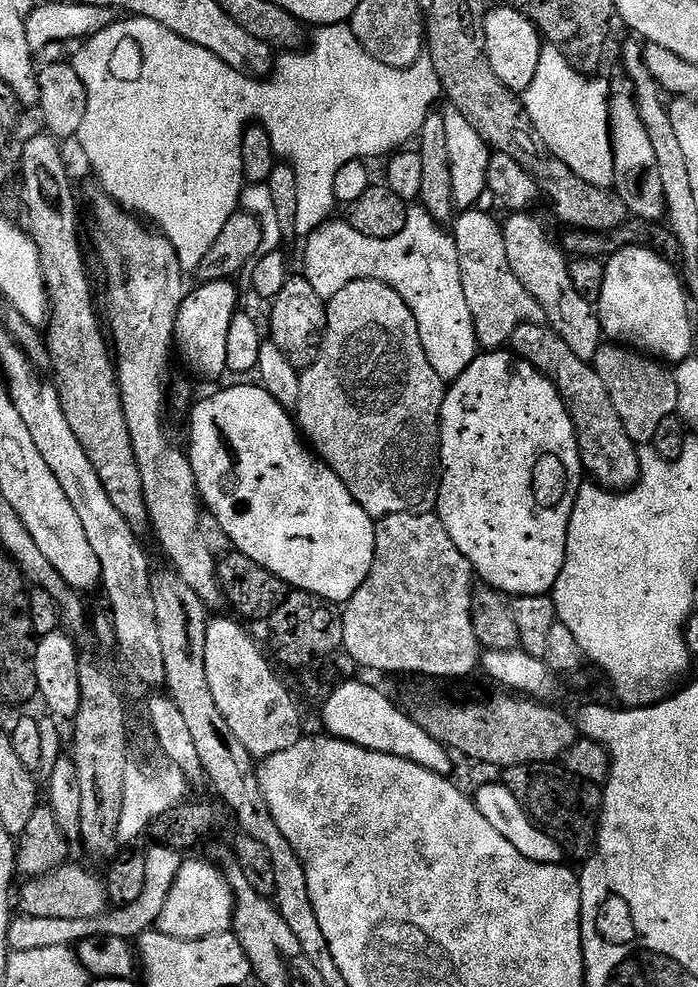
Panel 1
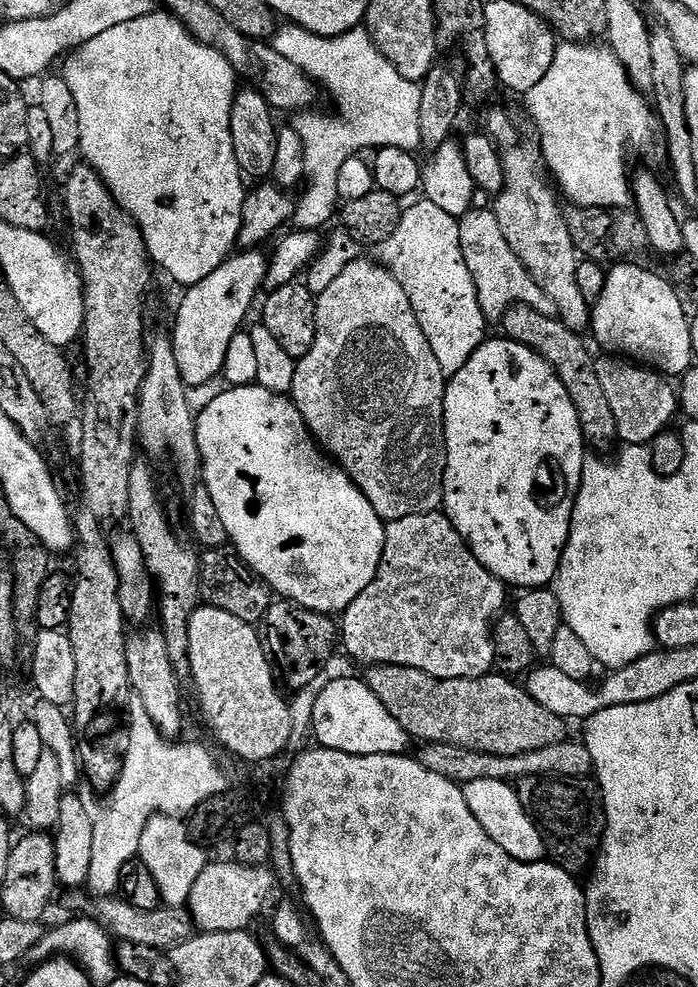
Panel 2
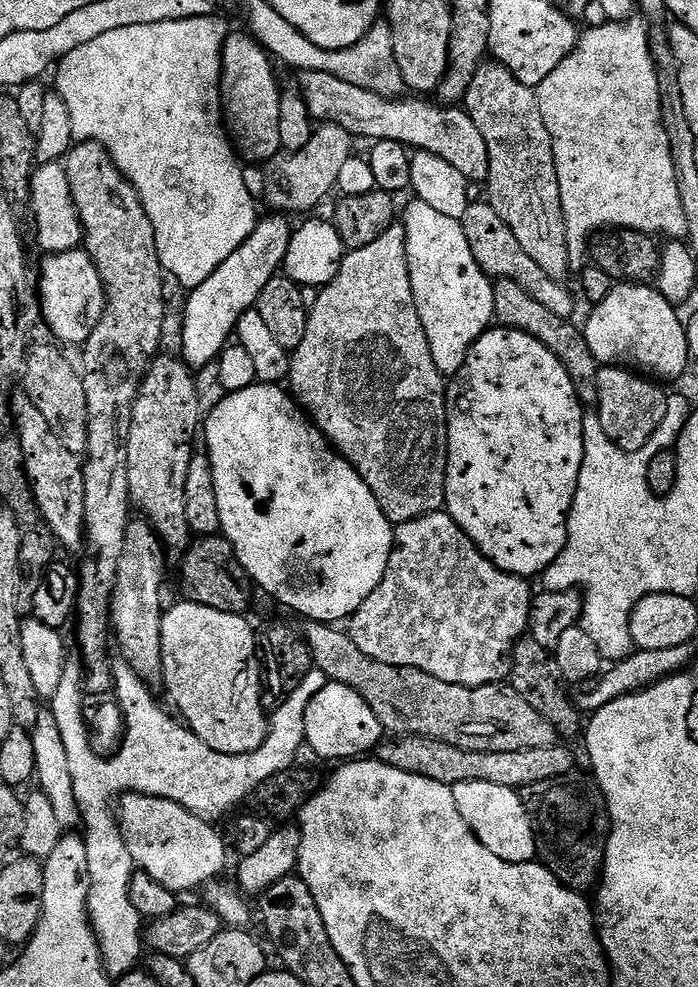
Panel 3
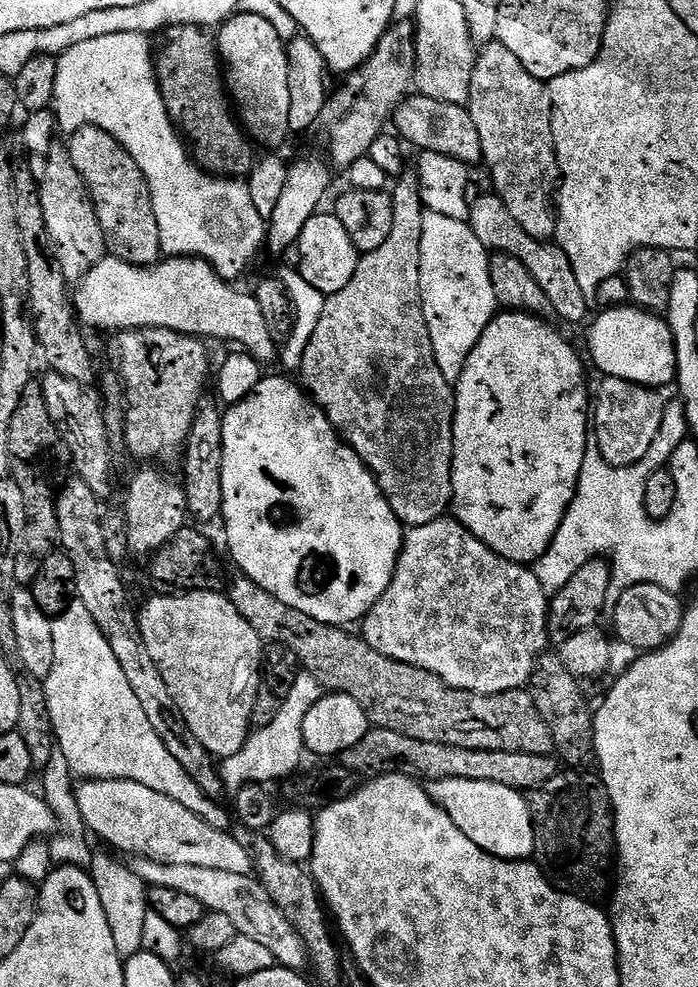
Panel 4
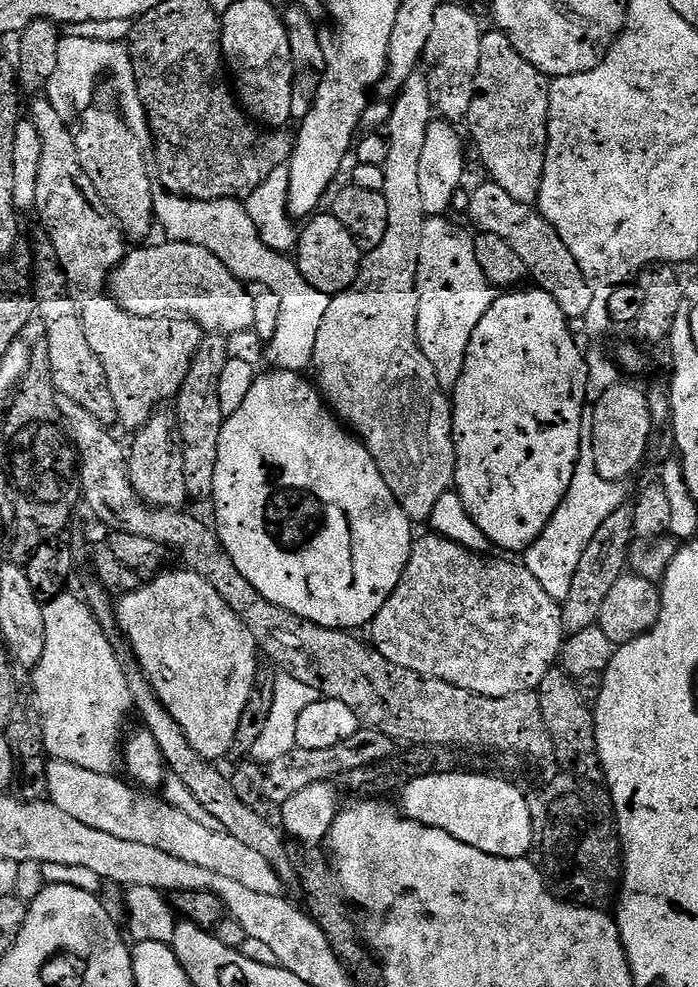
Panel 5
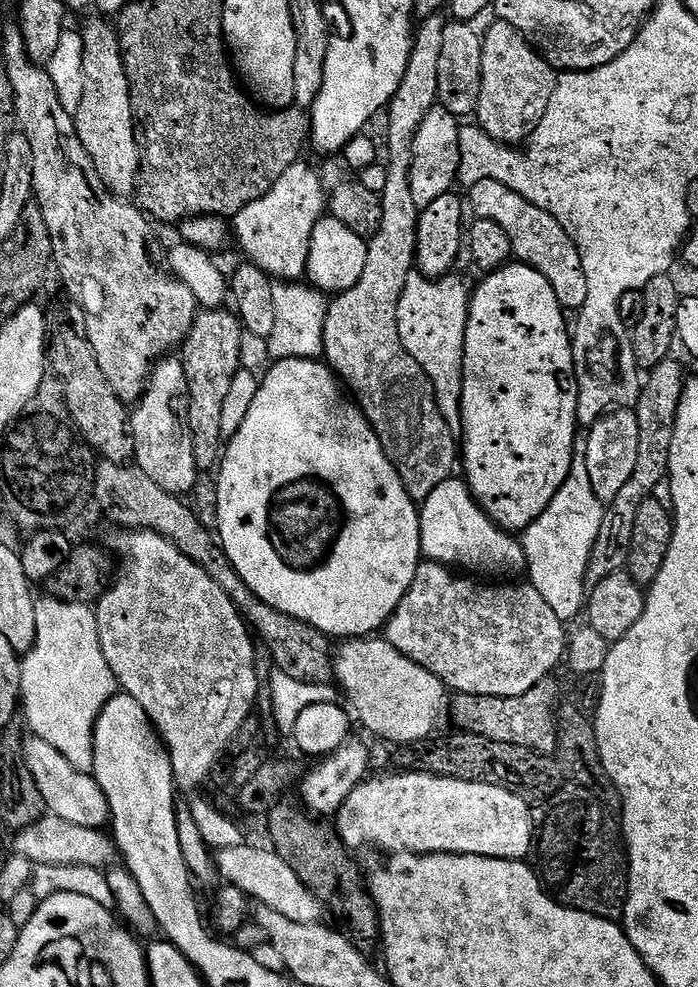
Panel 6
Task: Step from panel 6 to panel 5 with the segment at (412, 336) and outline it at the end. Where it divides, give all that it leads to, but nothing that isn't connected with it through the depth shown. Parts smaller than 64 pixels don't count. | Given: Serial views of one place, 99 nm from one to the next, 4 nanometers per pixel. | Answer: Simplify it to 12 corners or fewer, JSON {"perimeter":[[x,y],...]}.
{"perimeter":[[425,219],[418,346],[455,390],[494,299],[473,233]]}

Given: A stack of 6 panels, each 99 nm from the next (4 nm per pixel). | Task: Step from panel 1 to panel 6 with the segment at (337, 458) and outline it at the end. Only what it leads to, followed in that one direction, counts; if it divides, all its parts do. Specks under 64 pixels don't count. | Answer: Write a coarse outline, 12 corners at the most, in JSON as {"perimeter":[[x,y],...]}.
{"perimeter":[[419,21],[387,106],[382,226],[329,303],[322,355],[410,498],[458,468],[457,433],[406,354],[417,130],[449,23]]}

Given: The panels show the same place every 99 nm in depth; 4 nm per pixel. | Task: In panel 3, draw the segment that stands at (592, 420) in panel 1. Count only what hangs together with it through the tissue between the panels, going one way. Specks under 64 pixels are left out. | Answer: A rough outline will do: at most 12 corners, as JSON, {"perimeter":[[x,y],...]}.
{"perimeter":[[496,280],[495,323],[538,338],[595,405],[602,365],[583,331],[518,282]]}

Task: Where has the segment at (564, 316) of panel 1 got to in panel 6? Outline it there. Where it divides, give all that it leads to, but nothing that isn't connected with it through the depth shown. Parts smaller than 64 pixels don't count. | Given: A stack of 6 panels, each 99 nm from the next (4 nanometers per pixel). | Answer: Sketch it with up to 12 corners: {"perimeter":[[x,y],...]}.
{"perimeter":[[505,20],[482,32],[475,119],[523,145],[558,72]]}

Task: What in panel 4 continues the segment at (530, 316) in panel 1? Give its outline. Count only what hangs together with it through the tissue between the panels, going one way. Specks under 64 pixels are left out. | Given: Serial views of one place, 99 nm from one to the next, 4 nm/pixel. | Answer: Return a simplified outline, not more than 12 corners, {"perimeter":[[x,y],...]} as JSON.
{"perimeter":[[500,197],[470,206],[478,242],[522,262],[546,290],[557,317],[583,325],[582,294],[570,258],[530,238]]}

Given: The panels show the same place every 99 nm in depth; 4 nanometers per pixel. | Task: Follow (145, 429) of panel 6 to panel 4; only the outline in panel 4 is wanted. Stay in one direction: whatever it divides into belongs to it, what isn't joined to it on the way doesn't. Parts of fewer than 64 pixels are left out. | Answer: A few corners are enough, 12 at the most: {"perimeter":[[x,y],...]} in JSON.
{"perimeter":[[156,466],[133,474],[124,536],[134,555],[166,546],[189,515],[184,486]]}

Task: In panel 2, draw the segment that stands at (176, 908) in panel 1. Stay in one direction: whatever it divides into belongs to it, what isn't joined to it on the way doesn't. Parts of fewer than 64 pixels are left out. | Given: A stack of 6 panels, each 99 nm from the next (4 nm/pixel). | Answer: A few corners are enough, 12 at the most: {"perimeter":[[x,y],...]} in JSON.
{"perimeter":[[210,862],[186,911],[201,933],[251,929],[271,869]]}

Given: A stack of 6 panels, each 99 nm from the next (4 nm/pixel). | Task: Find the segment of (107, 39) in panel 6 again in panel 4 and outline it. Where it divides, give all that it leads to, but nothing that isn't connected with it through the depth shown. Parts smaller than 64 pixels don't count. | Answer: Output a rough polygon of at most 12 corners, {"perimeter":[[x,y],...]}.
{"perimeter":[[106,130],[67,137],[107,251],[162,259],[138,162]]}

